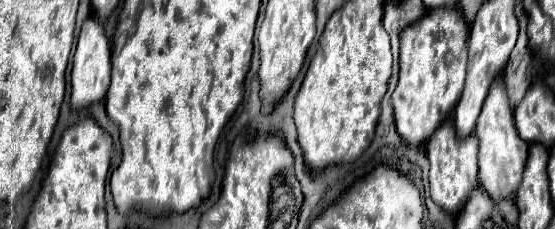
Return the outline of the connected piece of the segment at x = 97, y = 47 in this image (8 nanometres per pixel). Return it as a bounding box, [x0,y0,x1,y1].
[70,16,110,108]

